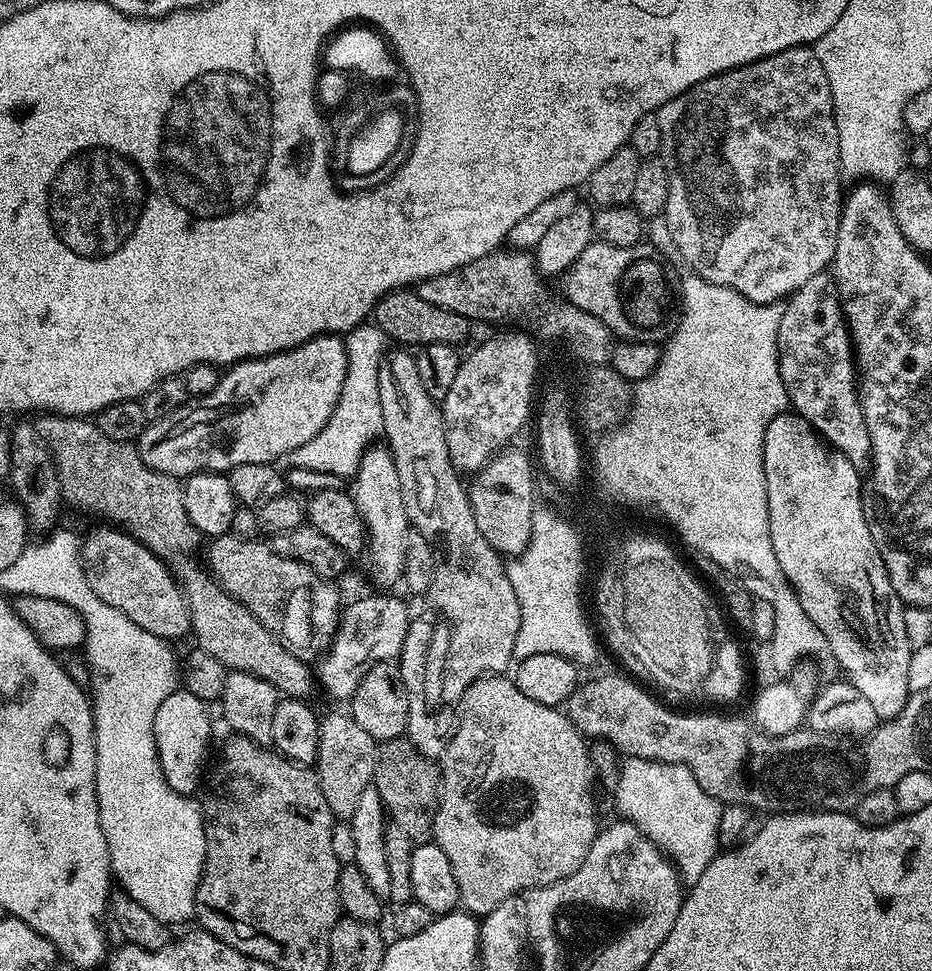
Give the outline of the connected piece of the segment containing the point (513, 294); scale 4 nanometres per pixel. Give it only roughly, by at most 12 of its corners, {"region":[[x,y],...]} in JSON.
{"region":[[499,248],[415,292],[475,322],[544,300],[535,257]]}

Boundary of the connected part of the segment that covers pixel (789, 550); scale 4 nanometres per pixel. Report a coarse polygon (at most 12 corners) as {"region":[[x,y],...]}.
{"region":[[766,426],[774,558],[847,681],[892,720],[912,648],[857,465]]}

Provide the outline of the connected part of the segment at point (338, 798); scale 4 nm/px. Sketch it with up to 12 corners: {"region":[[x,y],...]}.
{"region":[[320,716],[314,771],[337,821],[373,783],[378,741]]}

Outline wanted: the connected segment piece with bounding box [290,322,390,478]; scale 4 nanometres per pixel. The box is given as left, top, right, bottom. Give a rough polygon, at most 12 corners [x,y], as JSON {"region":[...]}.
{"region":[[375,322],[343,337],[346,378],[324,426],[290,453],[342,478],[382,432]]}

